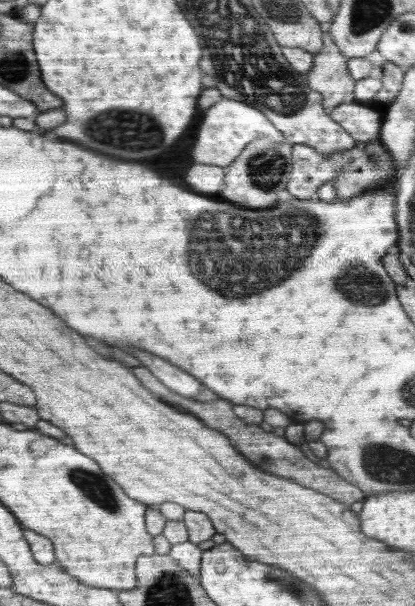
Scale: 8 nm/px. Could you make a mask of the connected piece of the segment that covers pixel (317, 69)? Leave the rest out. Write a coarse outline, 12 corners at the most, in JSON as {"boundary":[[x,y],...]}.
{"boundary":[[323,28],[304,76],[323,107],[357,101],[348,59]]}

